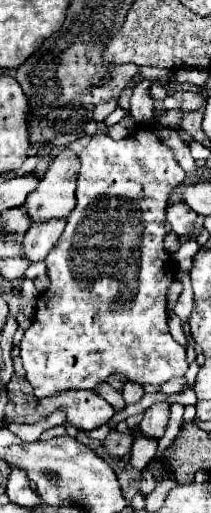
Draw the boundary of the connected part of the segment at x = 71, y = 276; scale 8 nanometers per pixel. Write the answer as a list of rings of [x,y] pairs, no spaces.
[[[150,125],[140,127],[134,135],[114,141],[108,135],[92,135],[90,143],[86,145],[86,149],[78,155],[80,157],[80,171],[78,171],[78,187],[76,187],[76,209],[70,213],[68,221],[66,221],[66,229],[60,235],[56,247],[50,251],[50,255],[46,257],[46,267],[48,267],[48,277],[50,277],[50,287],[38,297],[36,303],[36,315],[34,321],[30,325],[30,329],[24,331],[24,337],[20,341],[20,357],[26,369],[26,379],[30,381],[34,395],[36,397],[46,397],[46,395],[54,395],[58,391],[64,389],[96,389],[98,385],[106,383],[108,377],[112,375],[124,375],[128,381],[140,383],[140,385],[162,385],[174,377],[182,377],[186,373],[186,349],[182,345],[178,345],[170,331],[168,331],[168,313],[166,313],[166,291],[170,287],[170,283],[176,277],[176,267],[172,257],[166,253],[164,249],[164,237],[166,237],[166,229],[164,229],[164,215],[166,215],[166,201],[170,197],[170,193],[174,189],[178,189],[184,179],[186,173],[184,169],[176,163],[172,149],[168,149],[158,135],[154,133],[154,129]]]

